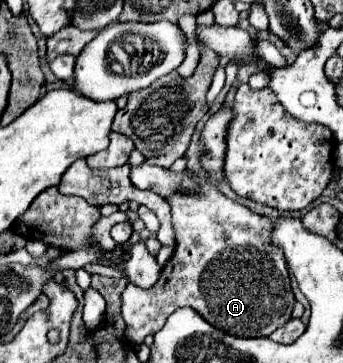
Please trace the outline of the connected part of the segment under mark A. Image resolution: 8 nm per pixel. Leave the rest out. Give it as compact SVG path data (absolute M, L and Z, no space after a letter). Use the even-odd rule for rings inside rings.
M189 168L187 172L189 176L193 176L193 180L197 180L199 192L173 194L165 198L171 206L173 230L177 238L173 258L163 266L161 278L153 288L141 290L135 288L133 284L127 284L127 288L121 294L121 316L127 324L125 330L127 340L135 346L141 344L145 336L155 334L163 328L167 316L171 316L175 310L183 306L197 310L211 326L223 330L225 334L243 338L271 336L271 332L275 332L277 328L285 326L291 320L291 310L295 304L295 296L285 266L285 256L281 248L277 248L277 244L269 244L271 220L257 216L249 208L229 200L211 182L195 176Z

